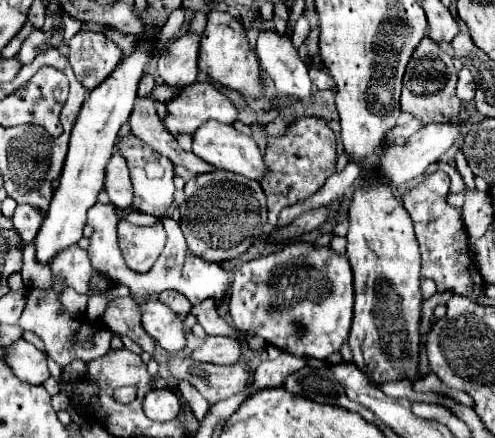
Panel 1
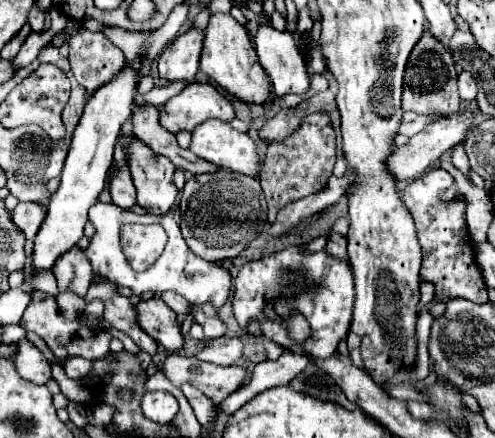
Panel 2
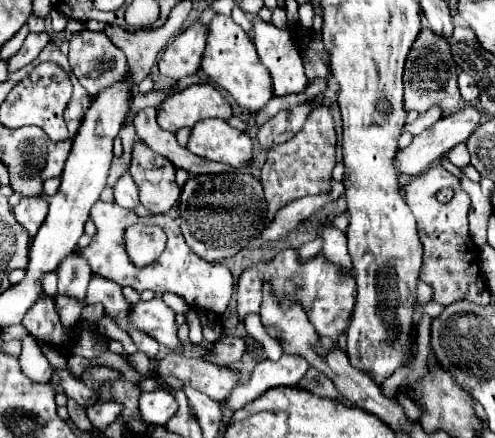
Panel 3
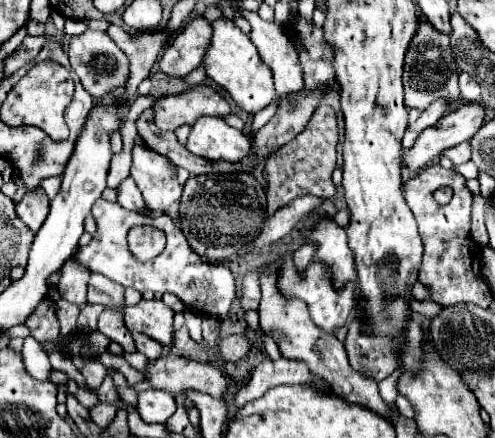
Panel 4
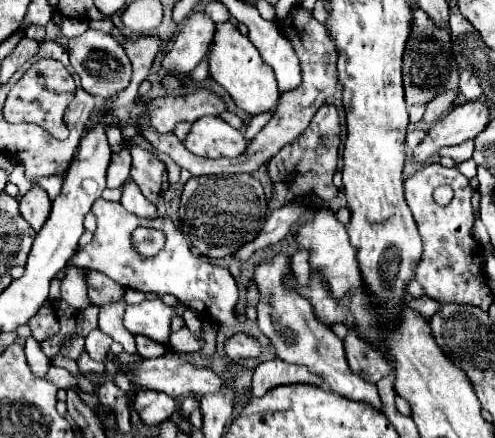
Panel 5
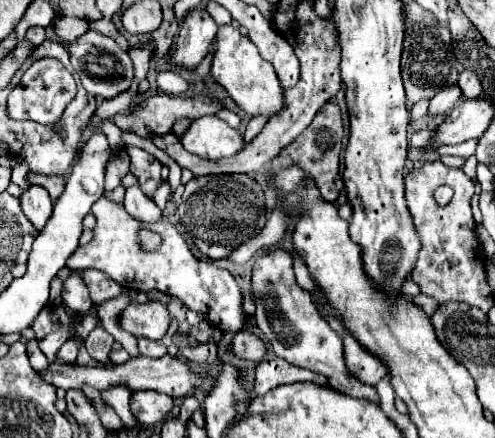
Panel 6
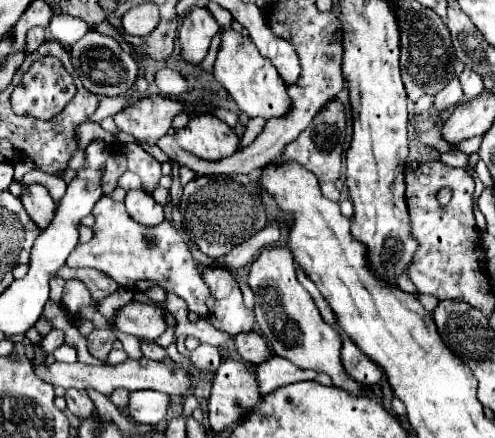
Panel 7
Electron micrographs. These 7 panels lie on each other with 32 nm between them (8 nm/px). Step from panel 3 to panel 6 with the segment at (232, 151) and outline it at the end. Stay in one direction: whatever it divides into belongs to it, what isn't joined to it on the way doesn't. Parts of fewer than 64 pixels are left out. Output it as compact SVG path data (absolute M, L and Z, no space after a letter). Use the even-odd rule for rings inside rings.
M202 116L192 120L190 128L180 136L180 144L188 152L208 160L234 156L244 148L240 132L216 116Z

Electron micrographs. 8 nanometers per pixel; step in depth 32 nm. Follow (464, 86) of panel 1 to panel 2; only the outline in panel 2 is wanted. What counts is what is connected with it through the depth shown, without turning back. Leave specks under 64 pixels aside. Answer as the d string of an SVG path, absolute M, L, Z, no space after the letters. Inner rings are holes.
M462 72L458 76L458 90L460 90L460 98L466 102L472 102L476 98L476 82L472 80L470 72Z

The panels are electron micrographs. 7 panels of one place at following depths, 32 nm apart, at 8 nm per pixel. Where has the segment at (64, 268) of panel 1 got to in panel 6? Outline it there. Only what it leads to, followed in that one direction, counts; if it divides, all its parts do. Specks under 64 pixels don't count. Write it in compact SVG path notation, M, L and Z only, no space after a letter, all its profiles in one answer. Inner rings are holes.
M78 274L70 276L68 280L64 280L64 292L62 292L62 302L76 314L88 314L94 304L88 296L88 288L84 284L84 280L80 280Z

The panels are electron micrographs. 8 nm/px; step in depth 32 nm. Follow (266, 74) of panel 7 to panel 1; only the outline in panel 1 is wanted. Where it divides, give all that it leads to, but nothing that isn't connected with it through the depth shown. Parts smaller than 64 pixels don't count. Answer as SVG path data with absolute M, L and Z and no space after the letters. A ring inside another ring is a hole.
M214 10L208 14L208 24L206 24L206 30L204 30L202 42L200 42L198 66L214 82L218 82L224 88L240 92L244 98L260 100L264 96L262 94L262 76L260 76L262 70L260 70L256 52L250 48L244 26L234 16L230 16L228 12Z

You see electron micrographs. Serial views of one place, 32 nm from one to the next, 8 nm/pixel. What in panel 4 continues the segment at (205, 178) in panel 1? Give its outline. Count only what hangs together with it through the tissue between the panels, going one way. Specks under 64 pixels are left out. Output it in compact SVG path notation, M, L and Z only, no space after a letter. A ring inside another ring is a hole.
M248 172L192 176L180 198L180 228L194 252L210 262L238 254L250 244L266 222L266 194Z

